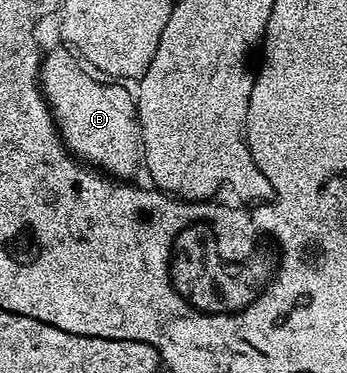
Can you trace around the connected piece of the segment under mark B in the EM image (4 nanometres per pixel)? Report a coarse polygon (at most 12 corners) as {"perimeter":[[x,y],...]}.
{"perimeter":[[44,54],[61,140],[116,180],[142,166],[133,91]]}

